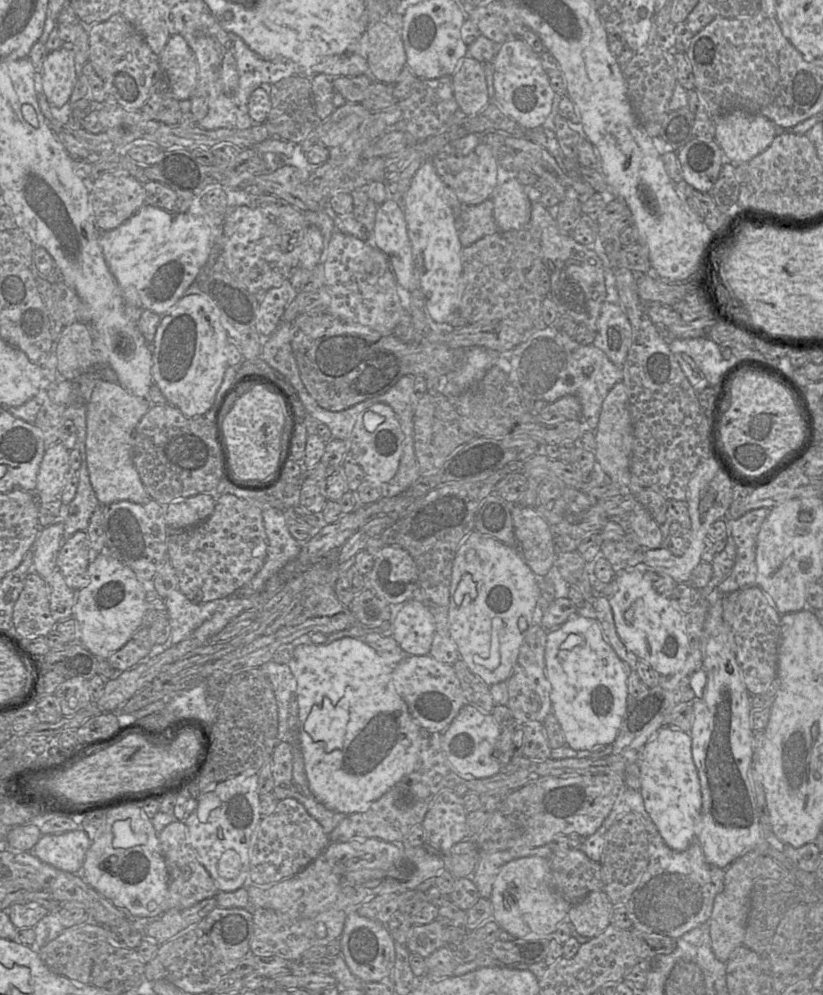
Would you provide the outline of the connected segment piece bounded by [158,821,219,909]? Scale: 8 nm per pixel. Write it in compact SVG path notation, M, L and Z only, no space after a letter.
M183 821L169 823L158 833L158 839L168 871L167 909L189 908L206 898L216 896L219 890L190 845L188 830Z

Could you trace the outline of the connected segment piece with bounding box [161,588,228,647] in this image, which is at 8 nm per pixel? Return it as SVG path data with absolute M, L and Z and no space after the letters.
M178 588L173 590L164 600L168 610L170 622L170 635L165 644L161 646L171 647L188 637L202 623L209 619L219 608L226 605L228 598L220 598L204 603L190 601Z

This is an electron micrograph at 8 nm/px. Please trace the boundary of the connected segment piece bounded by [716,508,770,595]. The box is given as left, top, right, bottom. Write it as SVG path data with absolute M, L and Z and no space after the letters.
M769 508L753 509L734 521L727 521L728 535L731 534L736 544L736 559L730 574L717 586L716 595L726 595L733 591L757 585L756 541L761 525L769 512Z

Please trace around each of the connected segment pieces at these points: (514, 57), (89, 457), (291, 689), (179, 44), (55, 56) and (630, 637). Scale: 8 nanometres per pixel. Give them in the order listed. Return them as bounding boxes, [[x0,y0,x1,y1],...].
[[492,38,555,130],[86,379,151,506],[259,661,297,746],[158,35,198,100],[40,45,78,107],[608,571,689,675]]

